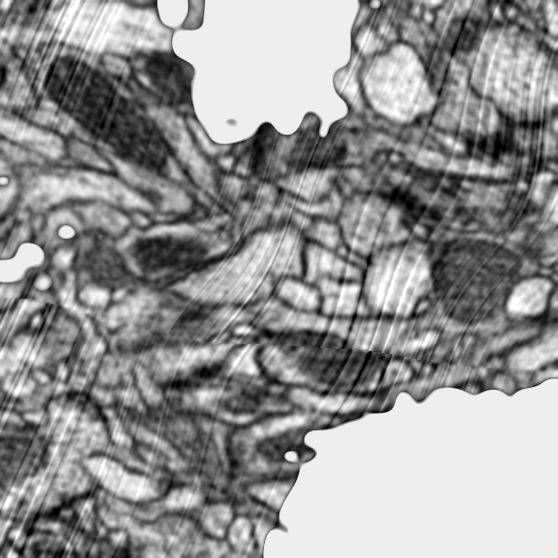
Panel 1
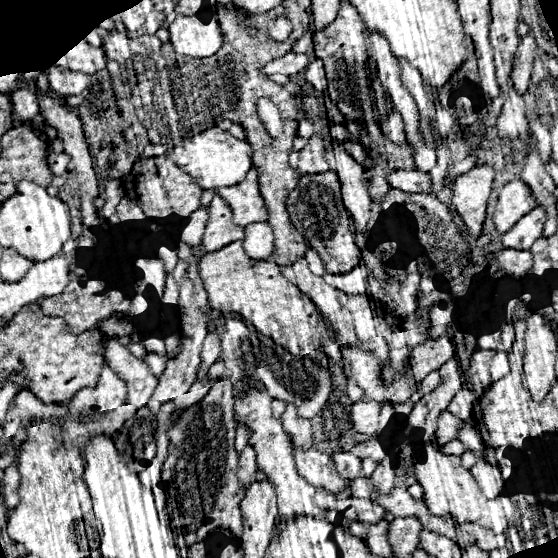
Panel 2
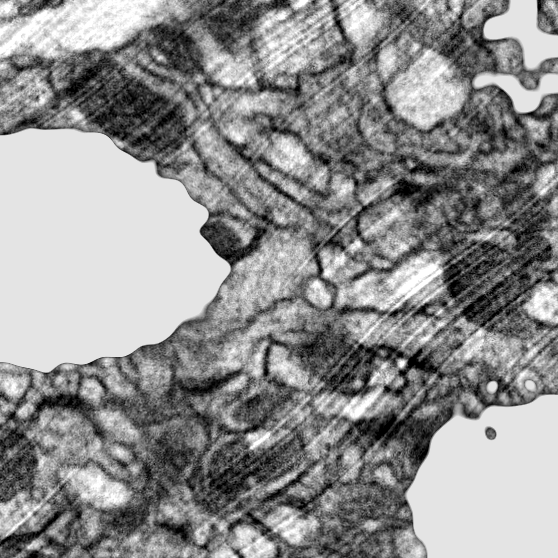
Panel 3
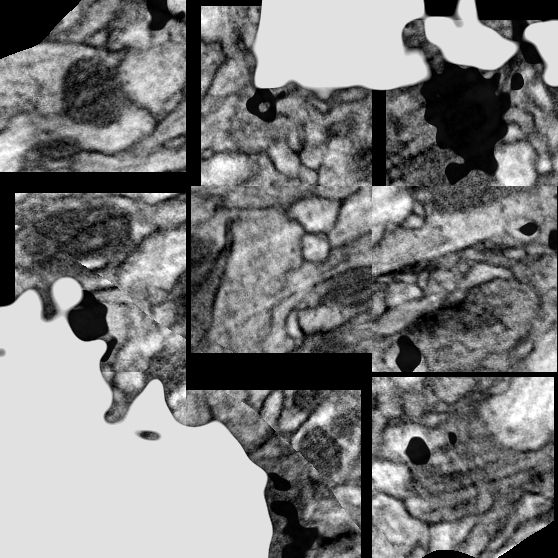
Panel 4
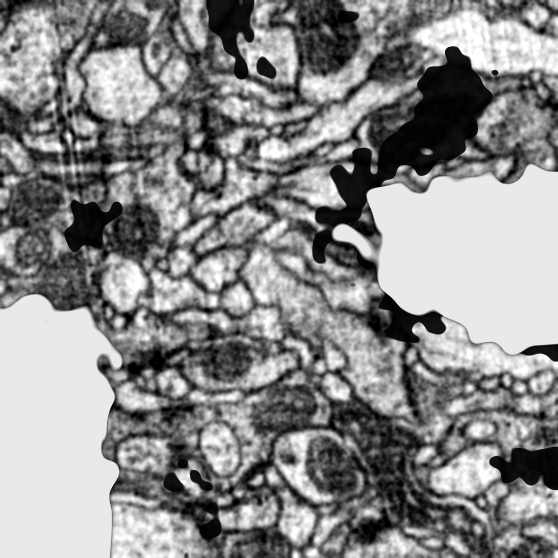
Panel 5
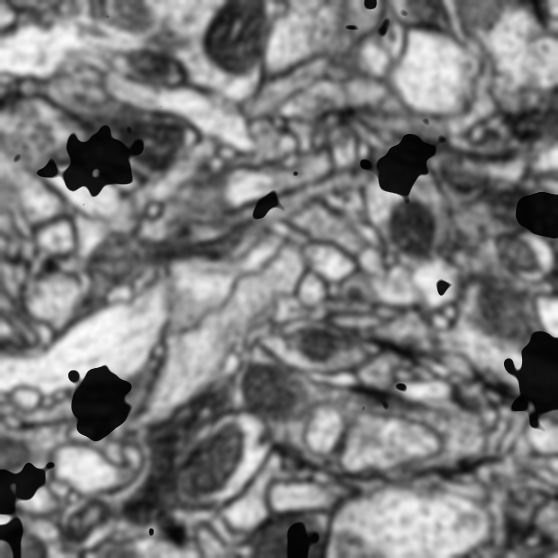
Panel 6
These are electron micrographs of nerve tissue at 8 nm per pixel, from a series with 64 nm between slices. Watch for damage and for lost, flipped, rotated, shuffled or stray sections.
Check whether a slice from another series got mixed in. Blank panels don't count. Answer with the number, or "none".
none

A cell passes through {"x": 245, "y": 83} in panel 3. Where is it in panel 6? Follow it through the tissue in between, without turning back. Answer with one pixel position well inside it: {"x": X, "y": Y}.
{"x": 214, "y": 15}

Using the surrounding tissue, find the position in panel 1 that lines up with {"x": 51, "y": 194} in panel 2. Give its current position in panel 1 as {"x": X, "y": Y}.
{"x": 422, "y": 118}

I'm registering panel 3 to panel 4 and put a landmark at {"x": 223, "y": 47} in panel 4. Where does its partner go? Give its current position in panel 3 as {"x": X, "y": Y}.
{"x": 355, "y": 52}

